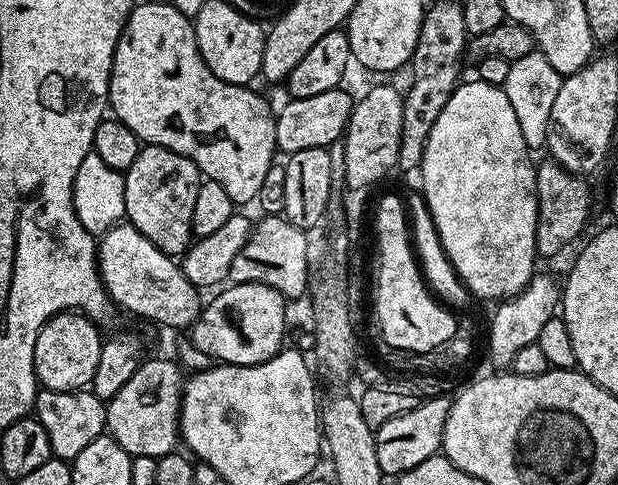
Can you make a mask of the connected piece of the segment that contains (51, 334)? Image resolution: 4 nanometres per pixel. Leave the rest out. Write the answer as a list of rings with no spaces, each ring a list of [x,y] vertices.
[[[67,310],[47,320],[33,347],[36,382],[47,390],[73,391],[90,386],[103,346],[98,324],[78,311]]]

